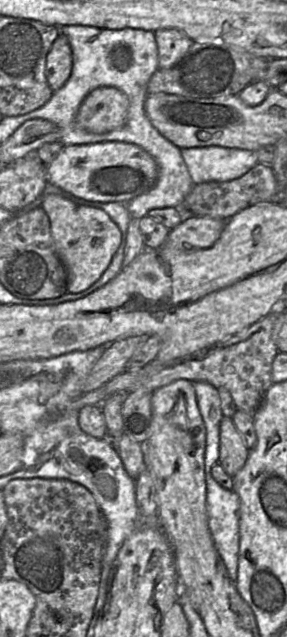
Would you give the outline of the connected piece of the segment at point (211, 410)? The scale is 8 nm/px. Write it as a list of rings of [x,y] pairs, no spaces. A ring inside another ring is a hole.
[[[193,382],[200,414],[206,429],[205,470],[217,463],[216,455],[219,452],[220,422],[222,408],[220,393],[217,388],[207,382]]]

